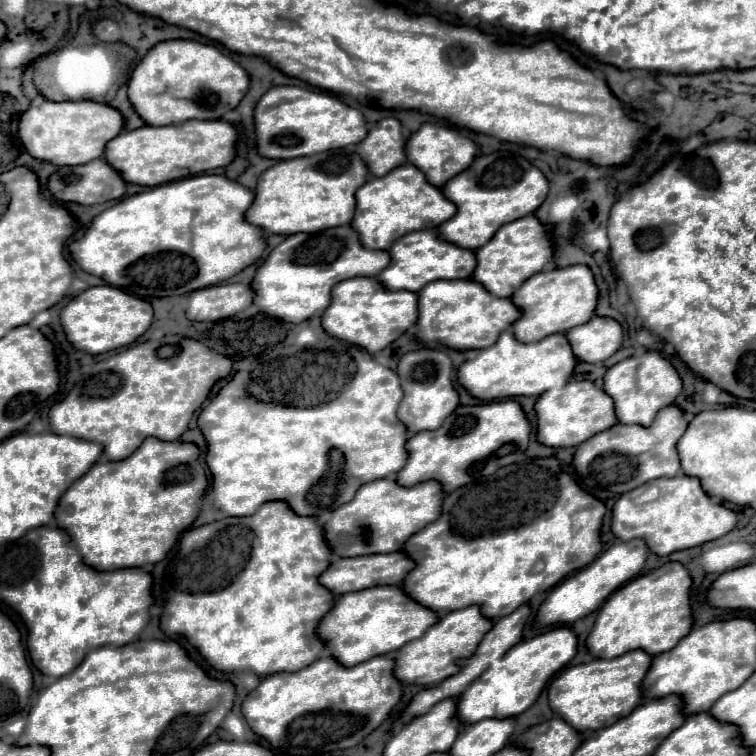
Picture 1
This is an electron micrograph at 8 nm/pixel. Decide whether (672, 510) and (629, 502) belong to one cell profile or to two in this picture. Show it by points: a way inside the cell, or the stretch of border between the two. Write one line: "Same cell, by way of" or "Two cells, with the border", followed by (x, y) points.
Same cell, by way of (650, 506)

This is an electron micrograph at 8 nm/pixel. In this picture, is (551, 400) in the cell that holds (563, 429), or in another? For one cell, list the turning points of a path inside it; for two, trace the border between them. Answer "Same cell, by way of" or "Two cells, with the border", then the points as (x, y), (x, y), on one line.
Same cell, by way of (559, 415)

